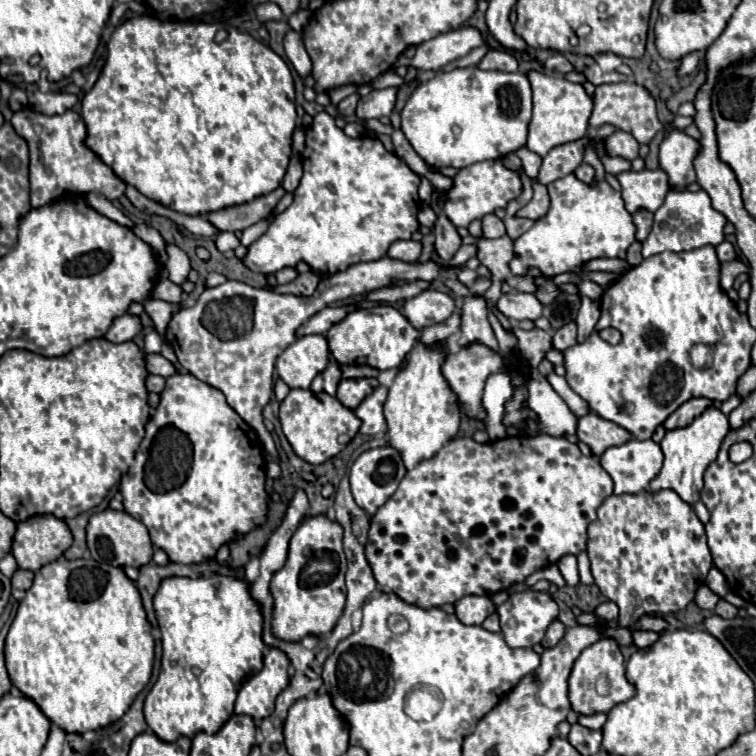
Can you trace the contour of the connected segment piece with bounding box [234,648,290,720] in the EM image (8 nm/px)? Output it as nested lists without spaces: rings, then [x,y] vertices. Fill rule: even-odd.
[[[268,648],[264,656],[264,668],[252,676],[238,692],[236,714],[248,714],[254,720],[262,720],[274,712],[276,696],[288,686],[290,660],[278,648]]]

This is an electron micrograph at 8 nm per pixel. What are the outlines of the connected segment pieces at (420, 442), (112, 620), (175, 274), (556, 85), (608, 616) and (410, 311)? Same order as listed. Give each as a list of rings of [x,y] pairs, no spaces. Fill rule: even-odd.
[[[420,340],[408,354],[404,368],[398,370],[394,384],[390,386],[388,400],[384,404],[384,416],[388,422],[388,442],[400,450],[404,466],[414,468],[418,462],[432,458],[444,444],[448,444],[460,426],[458,396],[442,376],[442,364],[448,356],[444,344],[436,348],[424,348]]]
[[[62,556],[36,572],[34,584],[26,590],[6,636],[4,656],[12,684],[24,696],[32,698],[50,722],[58,724],[64,732],[82,734],[122,718],[140,690],[150,682],[154,638],[140,592],[122,568],[84,558],[72,562]]]
[[[166,244],[166,254],[168,254],[168,260],[164,262],[164,268],[168,270],[168,280],[172,280],[174,284],[186,282],[188,272],[190,272],[188,254],[176,244]]]
[[[538,70],[528,72],[528,80],[534,92],[534,112],[528,126],[528,150],[538,156],[546,156],[552,148],[580,140],[588,130],[588,116],[592,116],[592,98],[586,94],[582,84],[574,84],[566,78],[548,76]]]
[[[604,602],[594,610],[594,614],[604,622],[614,622],[618,618],[618,606],[614,602]]]
[[[424,290],[418,296],[404,302],[402,314],[416,330],[424,330],[438,322],[444,322],[454,312],[456,302],[450,294],[438,290]]]

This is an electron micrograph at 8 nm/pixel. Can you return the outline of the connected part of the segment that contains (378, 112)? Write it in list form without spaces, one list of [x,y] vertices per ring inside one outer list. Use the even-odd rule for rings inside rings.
[[[398,88],[372,90],[368,96],[360,98],[358,108],[356,108],[356,116],[364,118],[364,120],[388,116],[388,114],[392,114],[392,110],[396,106],[396,96],[398,96]]]

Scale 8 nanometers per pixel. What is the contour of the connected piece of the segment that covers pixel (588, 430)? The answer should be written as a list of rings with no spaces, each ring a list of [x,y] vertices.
[[[588,412],[578,420],[576,436],[592,448],[594,456],[600,456],[606,448],[620,446],[632,438],[632,434],[626,428],[600,418],[596,412]]]

